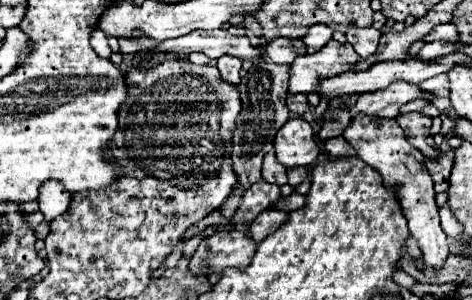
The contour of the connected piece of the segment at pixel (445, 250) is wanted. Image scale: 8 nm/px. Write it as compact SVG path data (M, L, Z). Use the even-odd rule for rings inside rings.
M357 114L345 128L343 138L355 148L357 156L365 164L373 166L383 176L385 186L399 188L397 190L399 202L409 222L409 232L419 242L425 266L439 272L449 256L449 242L439 224L439 210L435 206L433 180L425 168L425 156L407 142L401 126L397 126L397 120L393 118L373 118L367 114Z

